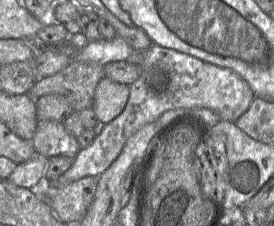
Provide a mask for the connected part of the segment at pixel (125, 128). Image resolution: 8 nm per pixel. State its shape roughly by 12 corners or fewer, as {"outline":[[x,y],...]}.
{"outline":[[152,44],[123,112],[52,188],[99,177],[168,110],[235,123],[255,97],[233,70]]}

